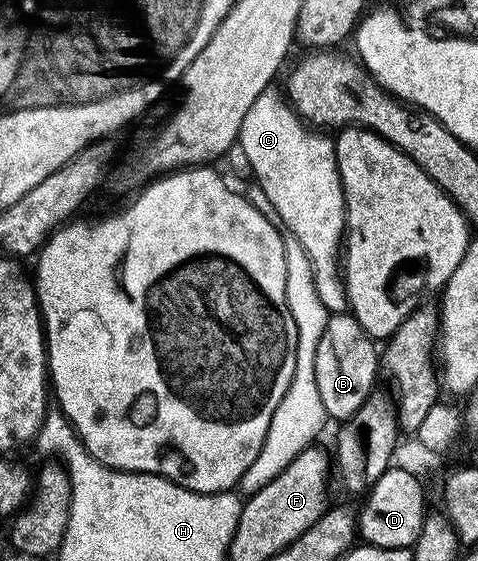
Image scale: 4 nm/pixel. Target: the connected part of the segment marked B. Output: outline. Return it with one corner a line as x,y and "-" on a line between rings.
348,312
329,315
318,354
314,354
314,378
318,382
318,395
329,417
336,422
348,421
377,387
376,371
382,368
377,341
368,336

